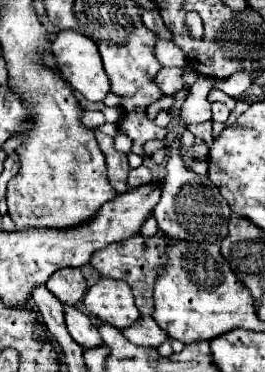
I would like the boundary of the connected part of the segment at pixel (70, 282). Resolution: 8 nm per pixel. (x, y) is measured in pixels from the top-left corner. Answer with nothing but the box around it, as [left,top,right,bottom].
[47,267,87,305]

